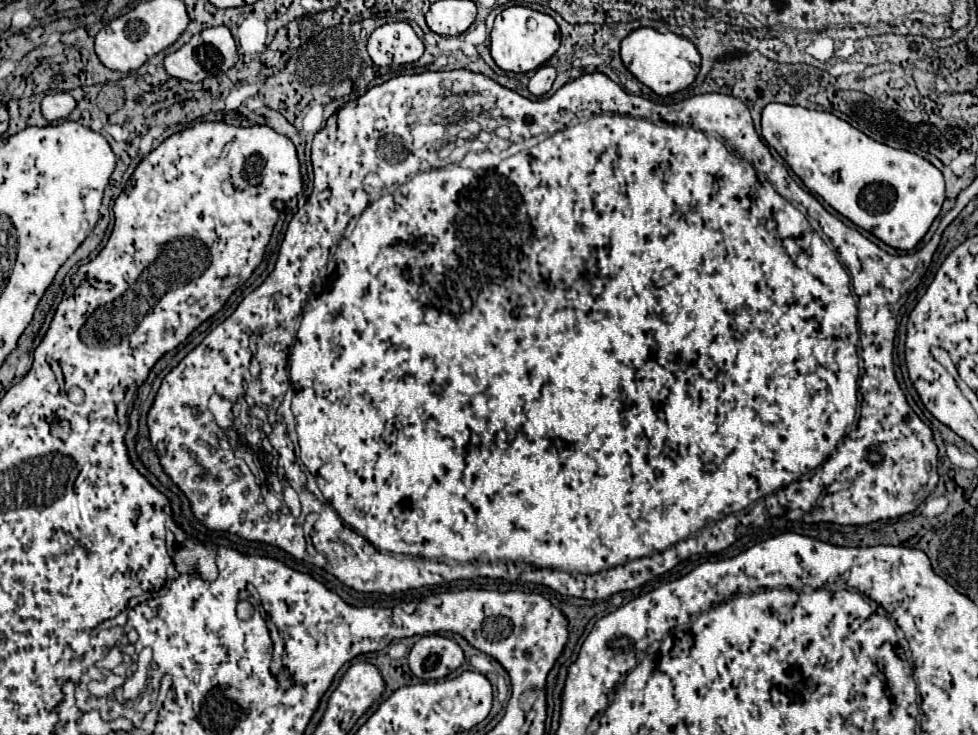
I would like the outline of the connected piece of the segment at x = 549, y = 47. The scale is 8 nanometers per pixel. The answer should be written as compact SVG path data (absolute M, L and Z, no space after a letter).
M523 6L505 8L491 30L491 56L501 70L531 72L543 66L559 48L559 26L549 14L541 14Z

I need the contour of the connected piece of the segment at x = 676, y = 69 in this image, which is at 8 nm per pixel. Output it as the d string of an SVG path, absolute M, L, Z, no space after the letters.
M637 28L627 34L621 42L621 60L623 66L645 86L649 86L659 96L669 96L673 92L685 90L699 72L701 56L691 40L677 36L673 32L659 34L653 28Z

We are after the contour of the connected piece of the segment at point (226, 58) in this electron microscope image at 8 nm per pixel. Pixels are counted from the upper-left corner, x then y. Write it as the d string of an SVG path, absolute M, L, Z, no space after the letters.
M215 26L207 28L199 34L195 34L185 46L181 46L177 52L171 52L165 56L165 70L169 76L177 80L189 80L189 82L201 82L209 76L217 76L221 72L227 72L237 62L237 46L227 26Z

